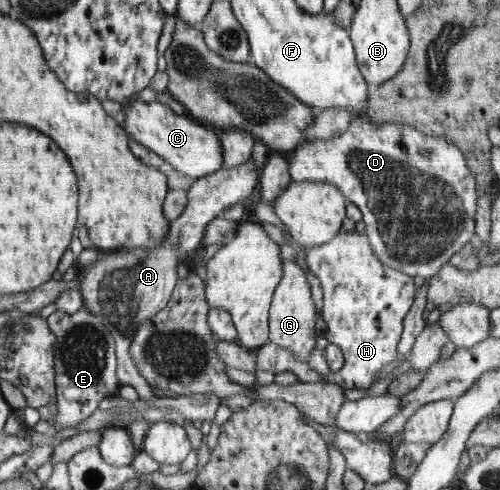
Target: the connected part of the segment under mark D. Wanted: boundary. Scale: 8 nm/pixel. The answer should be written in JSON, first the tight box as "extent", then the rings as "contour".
{"extent":[287,114,478,279],"contour":[[[365,114],[363,116],[355,116],[348,126],[348,130],[341,135],[331,139],[316,139],[306,144],[299,145],[293,152],[288,152],[287,156],[290,178],[293,182],[319,181],[320,183],[334,185],[343,193],[347,201],[354,203],[362,212],[362,219],[366,224],[366,237],[368,238],[368,242],[370,243],[375,257],[381,260],[385,265],[395,270],[400,270],[409,276],[419,276],[419,278],[425,279],[435,276],[435,274],[439,272],[439,269],[447,264],[453,255],[462,252],[463,247],[471,240],[474,234],[478,199],[476,176],[473,175],[473,172],[469,169],[460,149],[444,137],[426,136],[420,131],[415,130],[415,128],[403,124],[393,125],[392,123],[385,123],[379,126],[379,128],[376,128],[370,124],[369,118]]]}

